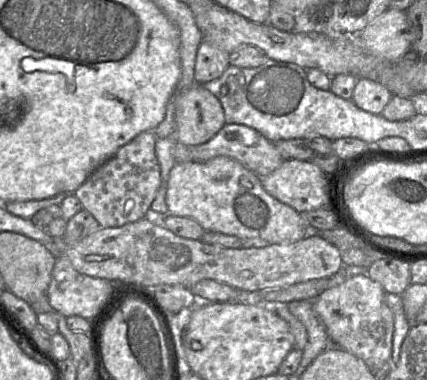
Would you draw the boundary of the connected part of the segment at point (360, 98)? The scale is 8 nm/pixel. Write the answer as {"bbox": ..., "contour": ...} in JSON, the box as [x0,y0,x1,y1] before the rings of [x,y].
{"bbox":[351,77,392,114],"contour":[[[357,77],[351,100],[365,111],[381,114],[392,96],[392,92],[380,82]]]}

